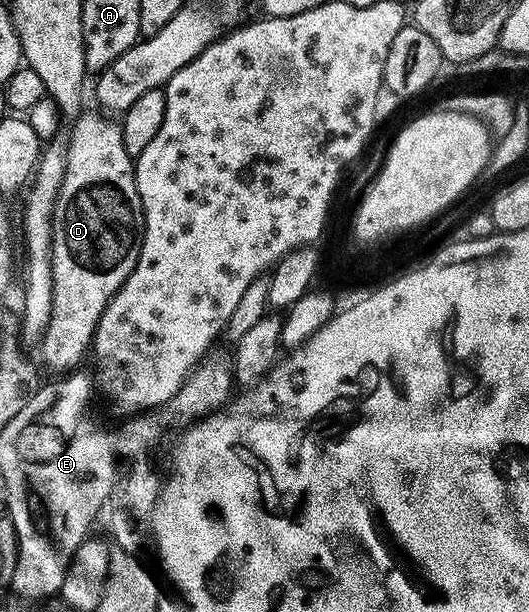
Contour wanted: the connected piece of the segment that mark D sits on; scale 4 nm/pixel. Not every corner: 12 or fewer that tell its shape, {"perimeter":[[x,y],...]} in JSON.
{"perimeter":[[86,112],[66,141],[41,341],[88,359],[143,241],[122,127]]}

